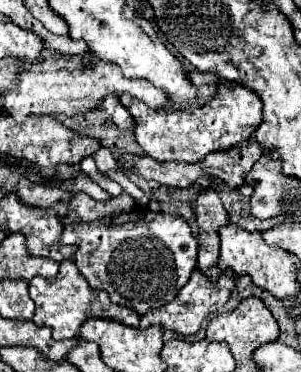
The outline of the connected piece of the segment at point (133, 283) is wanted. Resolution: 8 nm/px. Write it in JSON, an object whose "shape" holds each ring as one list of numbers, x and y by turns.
{"shape":[[148,207,98,219,92,225,70,223,62,233,62,243,76,245,76,265,94,289,104,289,112,303,130,307,138,315,170,303,196,269,198,243,188,223,180,215,150,211]]}

